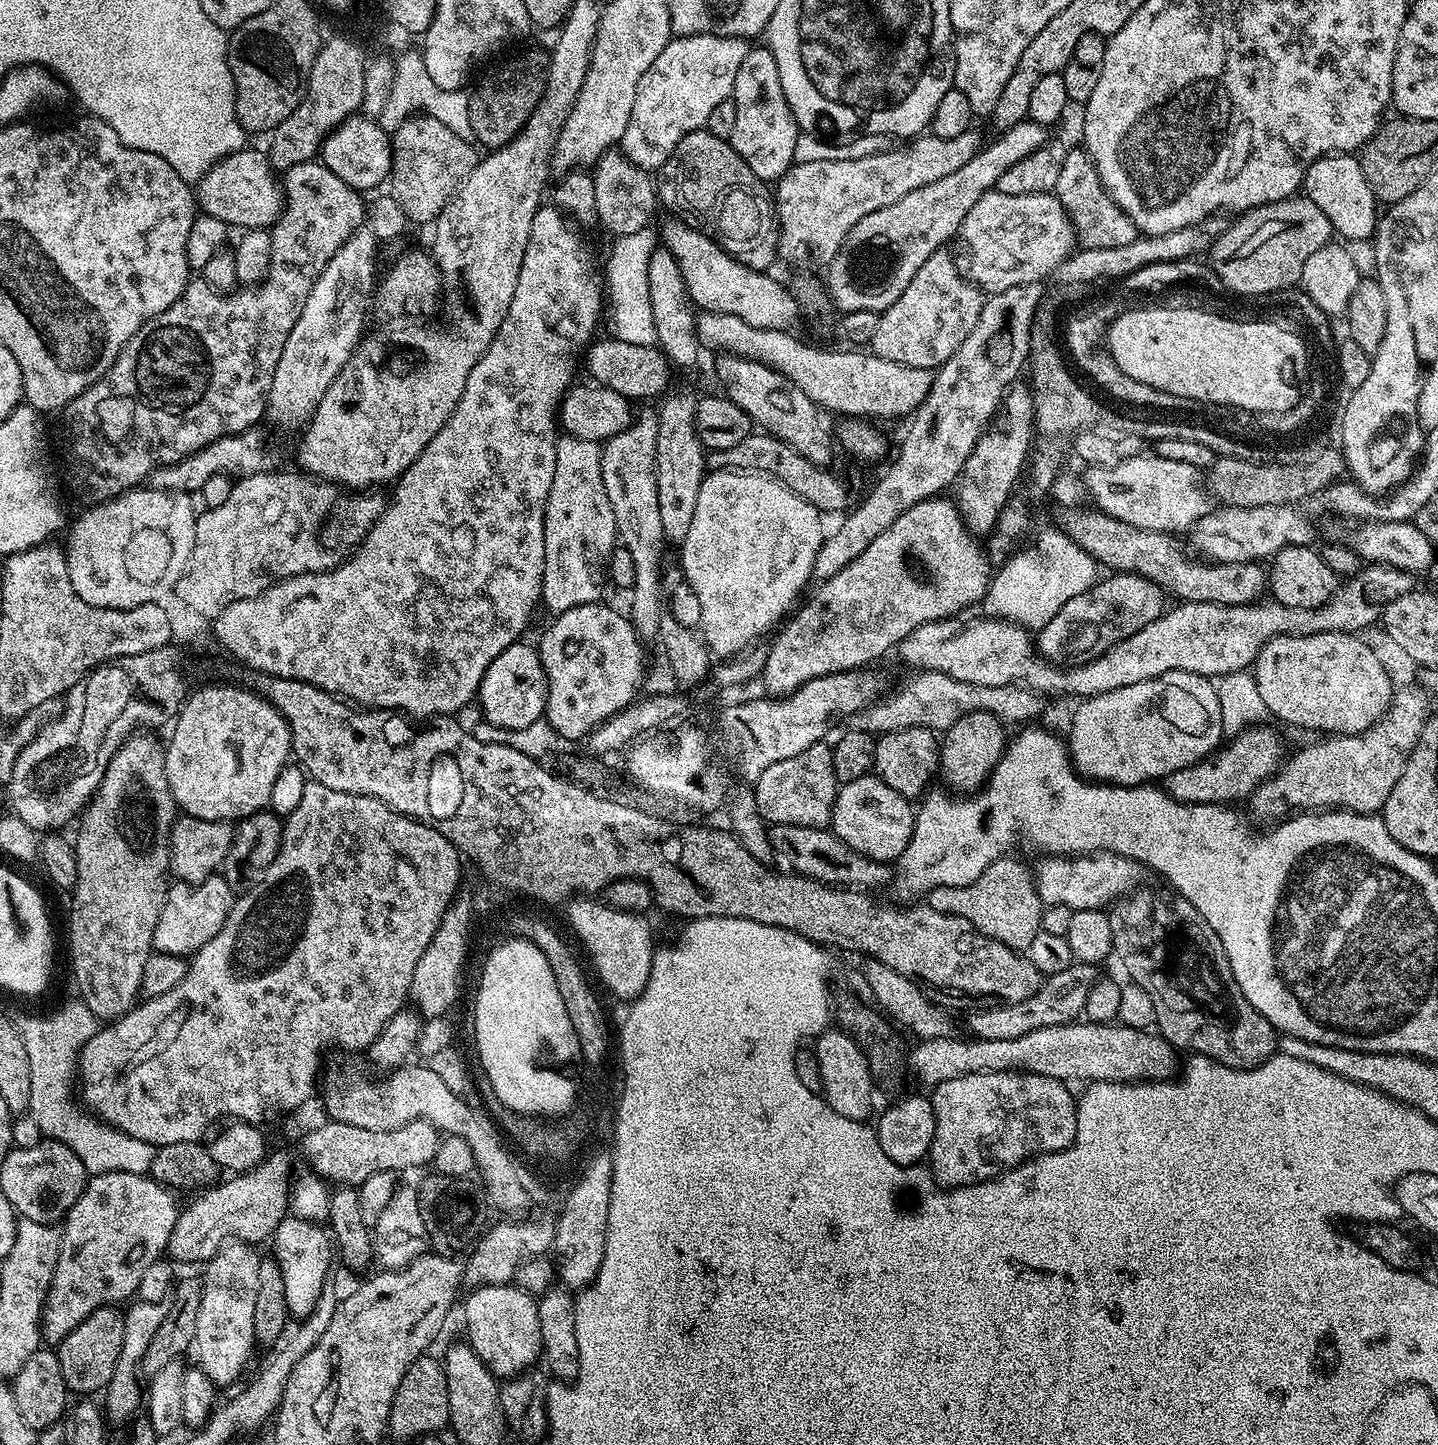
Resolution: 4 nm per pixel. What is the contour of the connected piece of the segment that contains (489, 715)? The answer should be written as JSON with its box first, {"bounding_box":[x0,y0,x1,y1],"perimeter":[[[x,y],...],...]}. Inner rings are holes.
{"bounding_box":[478,642,548,731],"perimeter":[[[525,642],[506,646],[484,671],[480,683],[478,704],[484,711],[483,719],[500,728],[521,731],[545,715],[548,707],[548,675],[540,661],[539,651]]]}

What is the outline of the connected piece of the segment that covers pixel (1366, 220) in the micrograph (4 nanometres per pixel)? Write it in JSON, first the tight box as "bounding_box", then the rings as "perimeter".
{"bounding_box":[1302,152,1378,241],"perimeter":[[[1330,152],[1320,156],[1311,164],[1304,175],[1302,192],[1315,206],[1325,208],[1332,223],[1332,231],[1337,237],[1345,236],[1348,240],[1368,240],[1371,241],[1376,235],[1376,225],[1378,223],[1378,201],[1370,188],[1370,183],[1366,182],[1366,174],[1362,174],[1362,166],[1355,155],[1347,152]]]}

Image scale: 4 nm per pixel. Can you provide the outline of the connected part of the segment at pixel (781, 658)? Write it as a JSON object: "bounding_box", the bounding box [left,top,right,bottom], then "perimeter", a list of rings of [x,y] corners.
{"bounding_box":[762,499,990,697],"perimeter":[[[944,499],[923,500],[910,506],[910,510],[890,522],[854,562],[827,577],[821,583],[824,585],[787,617],[786,623],[775,633],[772,648],[767,649],[762,681],[769,697],[789,696],[806,682],[831,672],[851,672],[875,665],[872,663],[879,656],[891,653],[897,644],[918,630],[918,626],[955,617],[963,613],[960,612],[963,608],[983,601],[990,579],[986,554],[981,541],[976,541],[979,539],[964,524],[957,505],[951,499]]]}

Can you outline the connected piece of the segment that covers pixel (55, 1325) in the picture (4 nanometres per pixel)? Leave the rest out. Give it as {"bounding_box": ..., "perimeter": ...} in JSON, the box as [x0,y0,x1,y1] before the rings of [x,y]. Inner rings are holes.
{"bounding_box":[40,1172,182,1345],"perimeter":[[[97,1172],[89,1179],[62,1221],[58,1266],[40,1315],[40,1334],[49,1345],[60,1345],[66,1334],[70,1334],[74,1326],[86,1322],[94,1310],[116,1306],[121,1303],[119,1300],[128,1302],[136,1296],[146,1266],[165,1255],[170,1234],[182,1209],[180,1204],[176,1205],[176,1196],[173,1189],[153,1180],[148,1174]]]}

